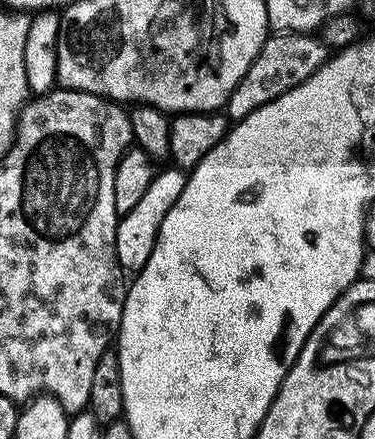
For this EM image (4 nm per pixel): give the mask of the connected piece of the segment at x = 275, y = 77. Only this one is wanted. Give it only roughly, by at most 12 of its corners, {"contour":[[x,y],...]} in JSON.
{"contour":[[277,33],[227,104],[234,124],[279,101],[321,68],[309,33]]}

